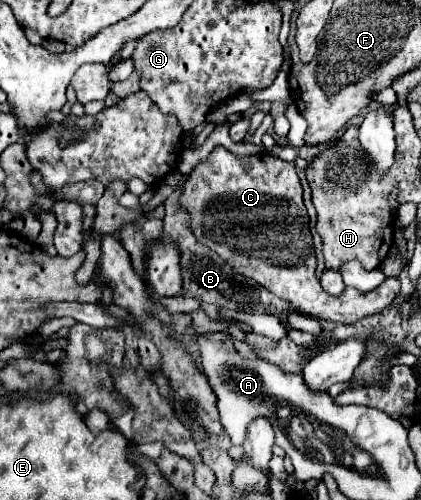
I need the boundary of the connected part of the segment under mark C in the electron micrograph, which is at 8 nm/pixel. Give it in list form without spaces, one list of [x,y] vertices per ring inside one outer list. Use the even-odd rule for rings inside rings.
[[[216,147],[208,155],[208,159],[194,167],[194,171],[186,177],[178,203],[190,215],[188,227],[200,243],[218,253],[236,273],[254,279],[270,293],[278,295],[280,299],[286,299],[296,311],[302,311],[306,315],[334,323],[356,323],[362,317],[384,311],[400,291],[398,279],[386,279],[380,287],[376,287],[376,291],[368,293],[350,287],[342,291],[340,297],[328,295],[320,287],[320,281],[314,273],[314,245],[308,227],[308,213],[302,203],[302,185],[296,175],[294,163],[280,161],[268,153],[254,157],[236,157],[224,147]]]

